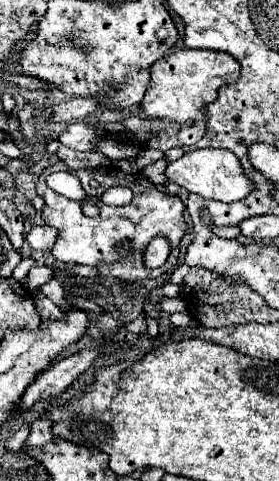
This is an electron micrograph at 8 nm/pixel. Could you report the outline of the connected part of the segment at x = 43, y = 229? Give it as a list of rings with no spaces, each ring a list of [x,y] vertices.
[[[33,226],[31,232],[27,234],[27,242],[33,250],[51,250],[53,242],[57,240],[57,230],[49,228],[49,226]]]

